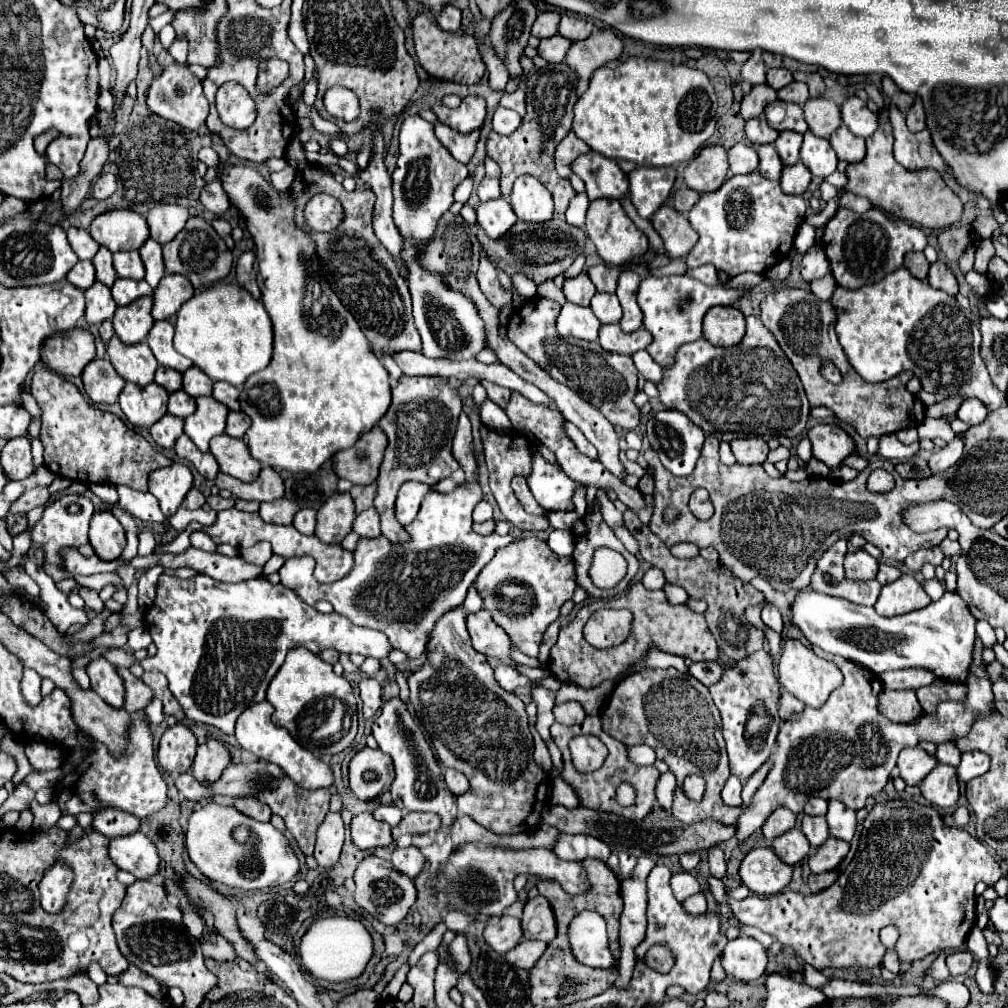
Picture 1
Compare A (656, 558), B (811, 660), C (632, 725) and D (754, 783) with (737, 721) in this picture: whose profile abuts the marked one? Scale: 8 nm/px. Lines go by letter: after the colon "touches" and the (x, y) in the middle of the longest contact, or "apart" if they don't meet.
A: touches (748, 654)
B: touches (777, 682)
C: touches (721, 728)
D: touches (756, 770)

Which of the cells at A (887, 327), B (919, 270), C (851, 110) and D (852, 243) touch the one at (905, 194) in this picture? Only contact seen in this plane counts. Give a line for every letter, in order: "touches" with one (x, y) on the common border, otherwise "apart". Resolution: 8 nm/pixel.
A: apart
B: apart
C: touches (874, 131)
D: touches (897, 217)

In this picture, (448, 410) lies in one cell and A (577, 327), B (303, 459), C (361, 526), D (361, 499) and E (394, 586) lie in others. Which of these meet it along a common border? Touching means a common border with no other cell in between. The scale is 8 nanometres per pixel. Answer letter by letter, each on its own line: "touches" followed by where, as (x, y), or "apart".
A: apart
B: touches (388, 405)
C: touches (379, 518)
D: touches (375, 493)
E: touches (453, 438)

